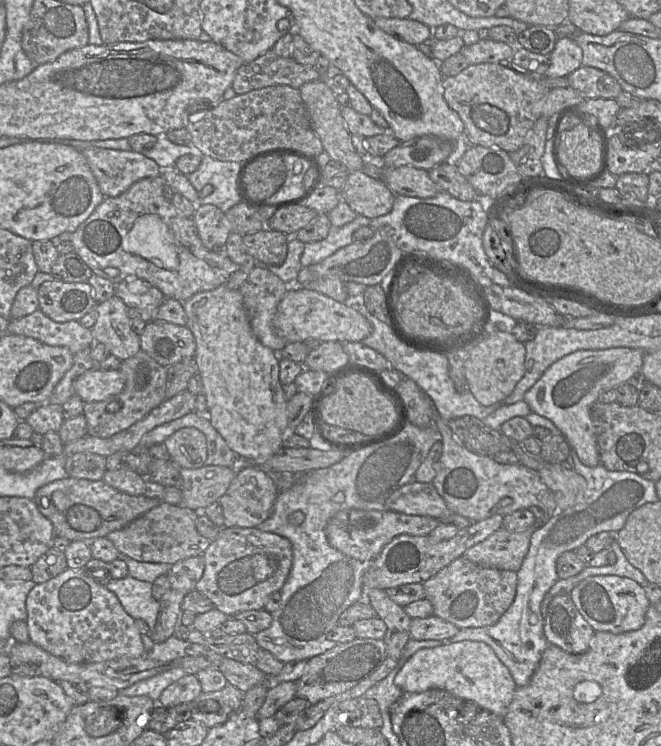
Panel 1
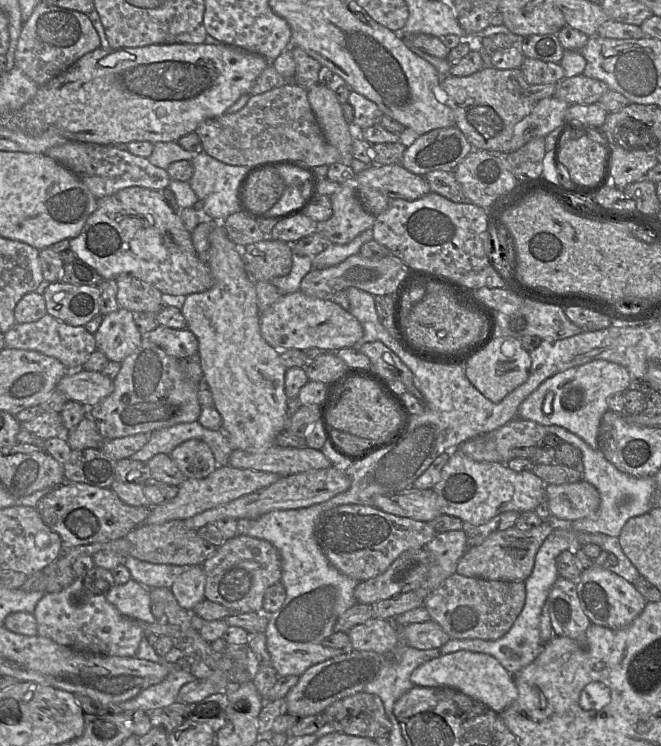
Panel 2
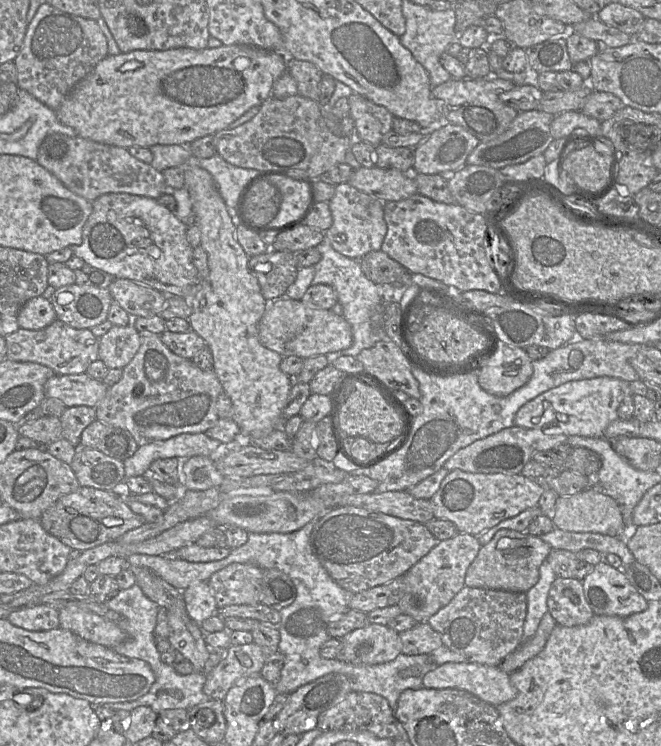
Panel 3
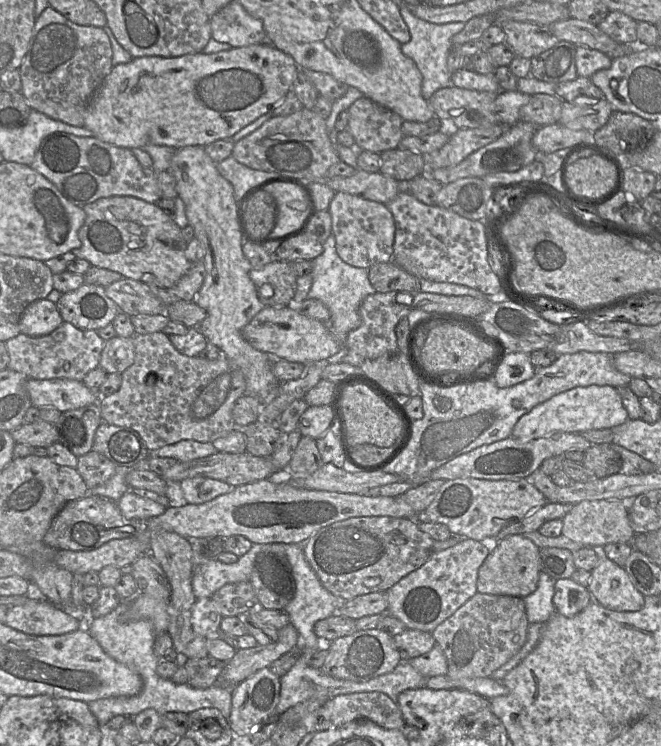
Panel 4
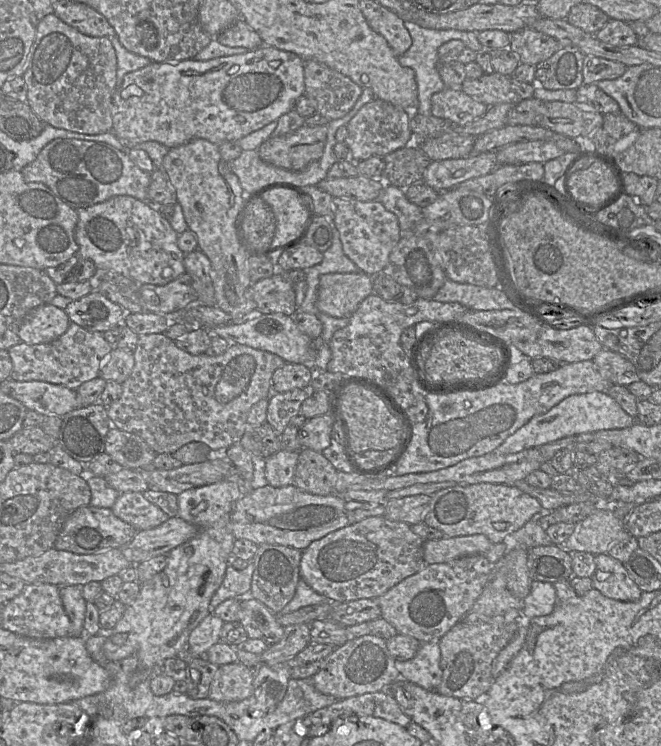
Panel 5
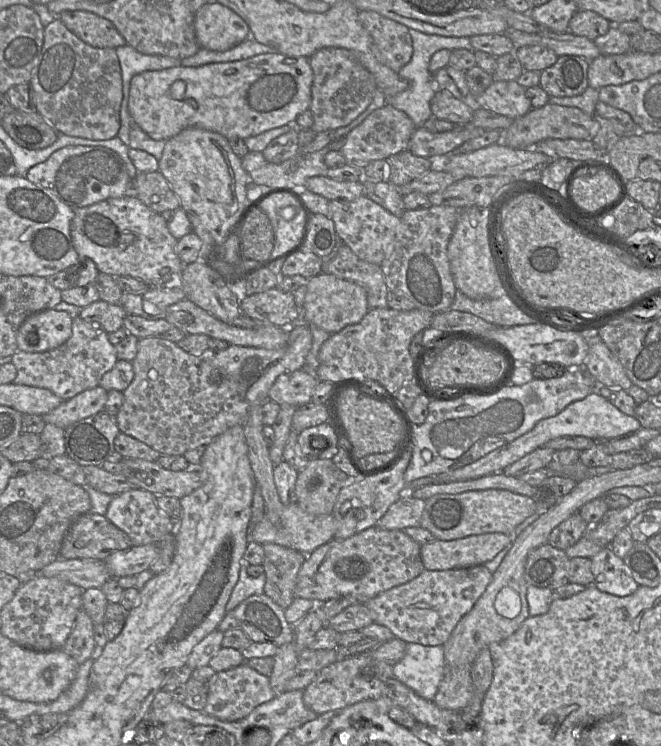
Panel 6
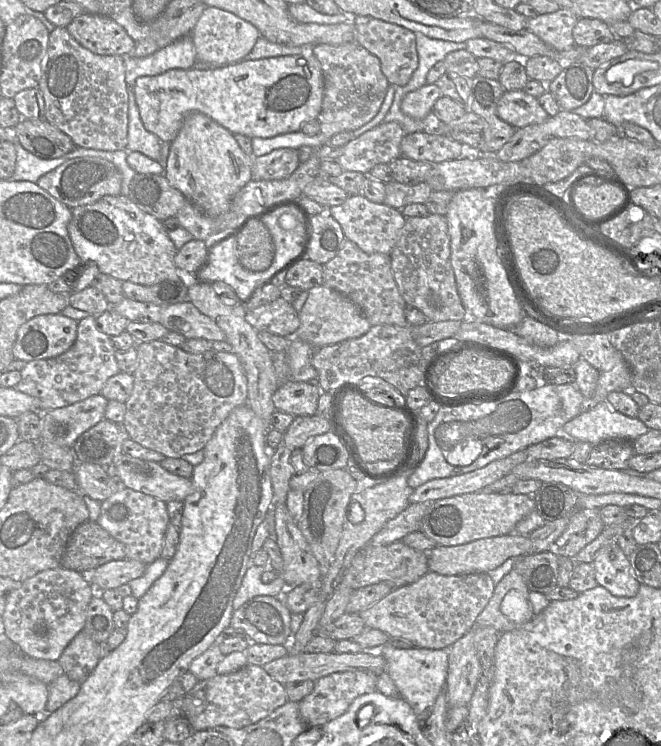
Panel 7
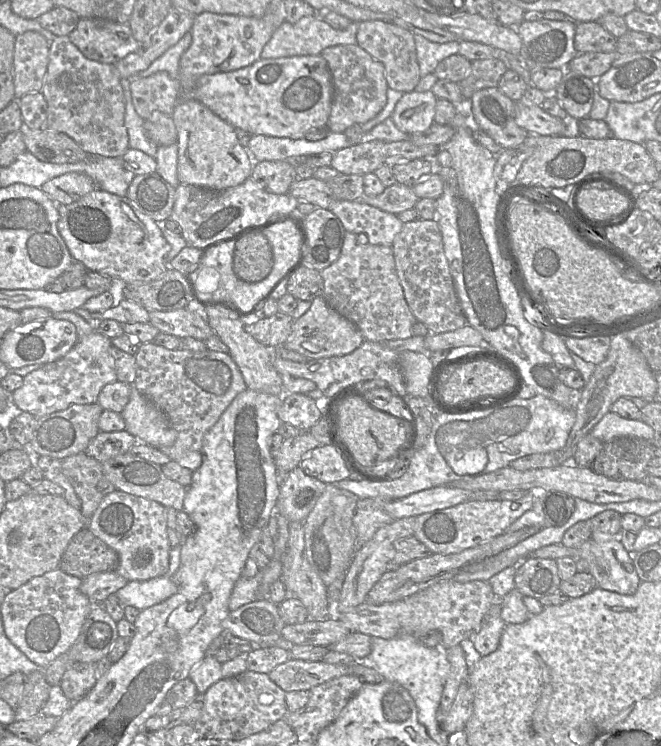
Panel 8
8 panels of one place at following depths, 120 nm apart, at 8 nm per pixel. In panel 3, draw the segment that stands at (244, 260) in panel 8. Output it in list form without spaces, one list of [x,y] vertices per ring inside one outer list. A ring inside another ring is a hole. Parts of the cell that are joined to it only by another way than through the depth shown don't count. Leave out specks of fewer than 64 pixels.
[[[267,179],[256,181],[246,194],[243,203],[243,213],[248,223],[259,229],[267,229],[265,225],[271,222],[279,212],[281,206],[281,193],[277,187]]]

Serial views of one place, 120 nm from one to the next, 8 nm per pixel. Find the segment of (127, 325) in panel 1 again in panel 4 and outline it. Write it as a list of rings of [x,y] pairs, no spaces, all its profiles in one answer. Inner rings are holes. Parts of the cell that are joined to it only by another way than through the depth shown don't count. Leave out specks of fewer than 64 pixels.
[[[115,336],[107,341],[100,357],[99,366],[110,373],[124,372],[134,362],[135,345],[134,337]]]

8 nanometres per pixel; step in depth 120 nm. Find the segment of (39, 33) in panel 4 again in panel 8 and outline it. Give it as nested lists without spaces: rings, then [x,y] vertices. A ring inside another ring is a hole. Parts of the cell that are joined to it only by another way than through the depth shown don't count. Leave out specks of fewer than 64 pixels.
[[[56,36],[49,46],[47,72],[41,89],[47,103],[46,129],[62,132],[90,155],[122,157],[129,148],[121,76],[114,64],[86,58],[68,36]]]

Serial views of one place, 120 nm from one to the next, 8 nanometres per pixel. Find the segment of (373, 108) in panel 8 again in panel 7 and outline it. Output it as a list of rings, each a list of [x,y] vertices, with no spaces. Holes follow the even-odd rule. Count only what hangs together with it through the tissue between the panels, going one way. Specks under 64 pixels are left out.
[[[356,42],[316,45],[313,54],[321,65],[324,80],[322,106],[317,117],[319,133],[330,139],[337,133],[355,130],[371,121],[379,112],[389,87],[379,59]]]

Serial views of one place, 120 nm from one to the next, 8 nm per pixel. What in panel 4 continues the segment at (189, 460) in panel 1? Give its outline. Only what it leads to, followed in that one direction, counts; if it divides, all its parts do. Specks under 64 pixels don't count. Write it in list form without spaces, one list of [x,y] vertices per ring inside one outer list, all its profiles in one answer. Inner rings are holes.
[[[207,477],[187,478],[180,482],[183,495],[188,504],[202,504],[229,493],[233,486],[220,480]]]

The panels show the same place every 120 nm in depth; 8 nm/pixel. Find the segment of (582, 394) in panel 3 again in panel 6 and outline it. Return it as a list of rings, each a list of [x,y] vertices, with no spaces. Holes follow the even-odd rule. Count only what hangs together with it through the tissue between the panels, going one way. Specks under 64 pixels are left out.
[[[597,388],[587,397],[569,404],[559,414],[540,420],[535,427],[517,439],[497,448],[479,460],[466,466],[438,475],[429,475],[444,482],[464,481],[483,476],[503,473],[504,469],[544,446],[548,441],[562,436],[584,436],[593,440],[612,440],[633,433],[641,428],[640,422],[635,418],[621,412],[606,398],[597,393]]]

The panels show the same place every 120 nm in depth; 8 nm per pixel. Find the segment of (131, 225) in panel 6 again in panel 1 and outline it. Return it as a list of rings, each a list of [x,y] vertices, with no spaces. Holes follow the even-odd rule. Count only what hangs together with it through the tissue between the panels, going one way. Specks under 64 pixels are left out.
[[[161,168],[159,176],[137,181],[119,196],[105,197],[73,232],[72,244],[74,252],[95,275],[108,279],[113,284],[124,279],[143,279],[159,289],[165,298],[184,302],[197,293],[226,285],[231,274],[238,270],[238,265],[225,254],[225,246],[223,251],[207,249],[198,235],[193,217],[184,216],[164,198],[164,186],[170,184],[173,172],[177,172],[176,169]]]

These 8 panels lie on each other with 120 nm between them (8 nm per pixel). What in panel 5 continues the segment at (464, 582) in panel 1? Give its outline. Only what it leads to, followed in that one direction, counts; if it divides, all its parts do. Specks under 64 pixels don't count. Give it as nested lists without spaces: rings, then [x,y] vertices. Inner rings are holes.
[[[510,609],[489,620],[468,624],[459,621],[439,640],[442,679],[436,691],[444,696],[481,700],[492,682],[492,665],[498,654],[515,636],[521,626],[521,610]]]

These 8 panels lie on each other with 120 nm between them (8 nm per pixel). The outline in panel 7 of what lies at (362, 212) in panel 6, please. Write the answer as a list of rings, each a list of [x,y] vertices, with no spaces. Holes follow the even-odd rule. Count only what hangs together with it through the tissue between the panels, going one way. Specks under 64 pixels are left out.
[[[362,194],[349,196],[341,205],[326,210],[340,224],[344,237],[367,254],[390,254],[406,219],[400,210],[371,202]]]

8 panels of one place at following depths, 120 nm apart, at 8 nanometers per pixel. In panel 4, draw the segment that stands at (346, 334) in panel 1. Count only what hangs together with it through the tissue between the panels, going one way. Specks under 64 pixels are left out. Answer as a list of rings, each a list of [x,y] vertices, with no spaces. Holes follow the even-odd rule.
[[[264,307],[242,329],[242,336],[252,347],[275,359],[305,365],[323,362],[340,351],[338,343],[322,322],[306,317],[289,307]]]

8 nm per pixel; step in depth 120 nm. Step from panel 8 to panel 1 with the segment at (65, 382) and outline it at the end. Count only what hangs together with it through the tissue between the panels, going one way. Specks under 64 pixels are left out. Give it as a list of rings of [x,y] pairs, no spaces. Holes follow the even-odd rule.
[[[39,309],[27,316],[10,319],[7,333],[31,337],[49,346],[66,347],[74,355],[94,344],[91,329],[79,321],[55,322]]]

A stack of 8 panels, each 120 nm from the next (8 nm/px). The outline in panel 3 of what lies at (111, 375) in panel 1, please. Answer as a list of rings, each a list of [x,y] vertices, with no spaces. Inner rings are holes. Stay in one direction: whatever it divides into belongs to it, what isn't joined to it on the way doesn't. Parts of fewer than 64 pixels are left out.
[[[87,373],[54,375],[44,385],[45,398],[61,400],[69,407],[87,406],[95,408],[104,398],[108,386]]]

